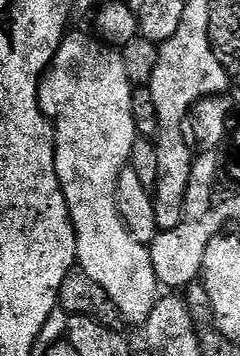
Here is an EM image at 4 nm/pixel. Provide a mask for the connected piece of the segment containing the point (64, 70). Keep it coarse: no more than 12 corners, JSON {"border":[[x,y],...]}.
{"border":[[67,32],[38,85],[77,264],[145,326],[160,286],[116,207],[124,59]]}

